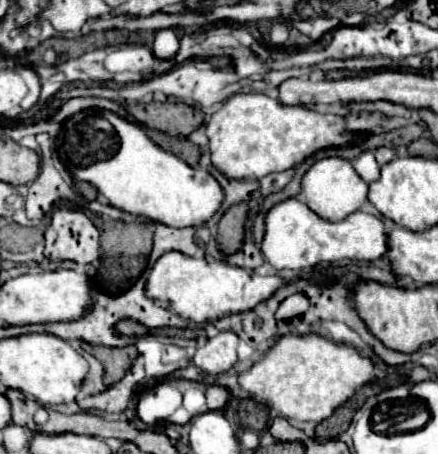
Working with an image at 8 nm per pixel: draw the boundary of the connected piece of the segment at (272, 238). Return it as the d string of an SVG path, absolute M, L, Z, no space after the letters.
M287 198L267 212L261 252L265 260L269 260L269 264L277 270L313 268L315 264L337 260L371 262L387 252L387 236L383 222L371 214L353 212L345 220L327 222L309 210L309 206L299 198Z

